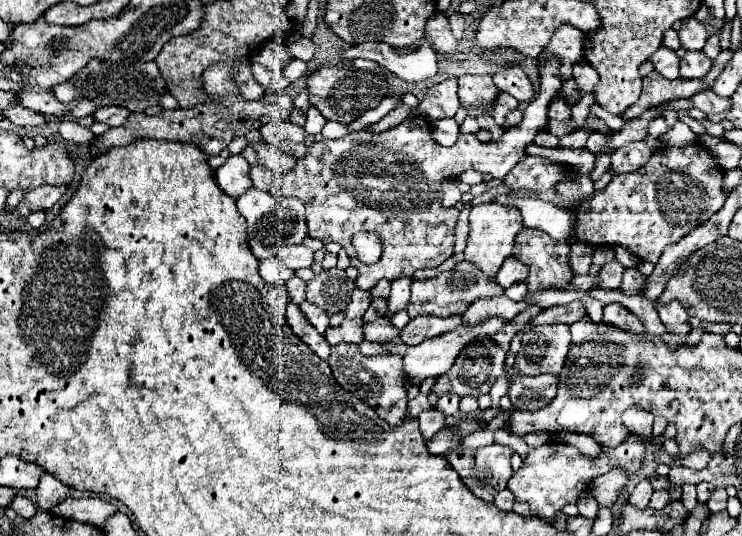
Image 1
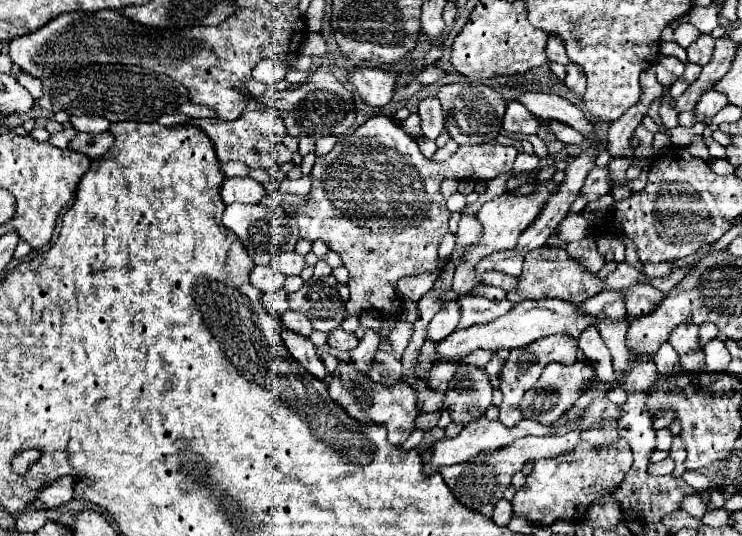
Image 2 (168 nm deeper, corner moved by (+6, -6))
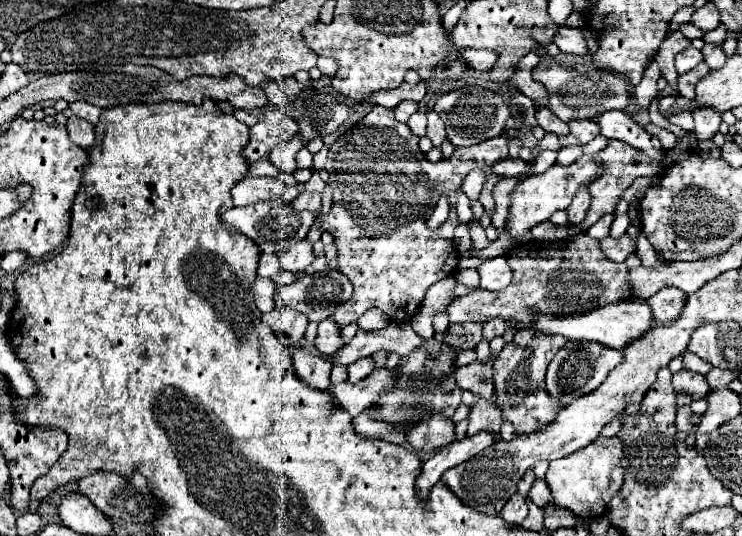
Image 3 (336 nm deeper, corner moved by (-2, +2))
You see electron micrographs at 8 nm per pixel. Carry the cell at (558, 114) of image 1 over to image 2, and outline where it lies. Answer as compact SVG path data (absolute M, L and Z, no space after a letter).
M550 119L550 131L554 133L556 139L560 139L564 143L580 143L582 141L582 135L578 131L574 131L572 127L568 127L560 121L554 121L554 119Z

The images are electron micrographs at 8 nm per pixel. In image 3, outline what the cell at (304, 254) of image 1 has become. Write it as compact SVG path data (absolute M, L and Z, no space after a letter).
M304 239L304 241L292 245L290 249L278 253L278 257L280 257L282 269L292 271L292 273L300 273L300 271L304 271L304 269L314 261L312 243L308 243L308 241Z

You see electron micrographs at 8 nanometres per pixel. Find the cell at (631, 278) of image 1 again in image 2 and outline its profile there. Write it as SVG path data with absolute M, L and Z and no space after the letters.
M636 281L628 289L624 289L624 303L626 303L628 315L632 317L650 313L662 299L664 299L664 293L650 283Z

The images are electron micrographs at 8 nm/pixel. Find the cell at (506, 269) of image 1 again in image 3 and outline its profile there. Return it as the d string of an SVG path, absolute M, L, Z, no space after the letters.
M496 257L490 261L484 261L478 267L480 273L480 287L488 291L498 291L510 285L512 281L512 271L508 269L506 257Z

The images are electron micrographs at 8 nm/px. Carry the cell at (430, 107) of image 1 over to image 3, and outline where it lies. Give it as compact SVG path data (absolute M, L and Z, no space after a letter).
M434 111L428 113L428 129L426 129L426 137L430 137L430 141L432 141L434 147L440 147L442 141L446 139L444 123L440 121L440 117L436 117Z

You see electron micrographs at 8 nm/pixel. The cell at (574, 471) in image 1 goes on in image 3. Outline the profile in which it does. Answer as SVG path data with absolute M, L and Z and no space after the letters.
M598 437L592 445L570 453L562 459L550 461L546 483L554 495L558 507L570 509L580 519L592 519L604 515L608 501L620 491L624 481L624 469L620 465L622 445L618 437Z

